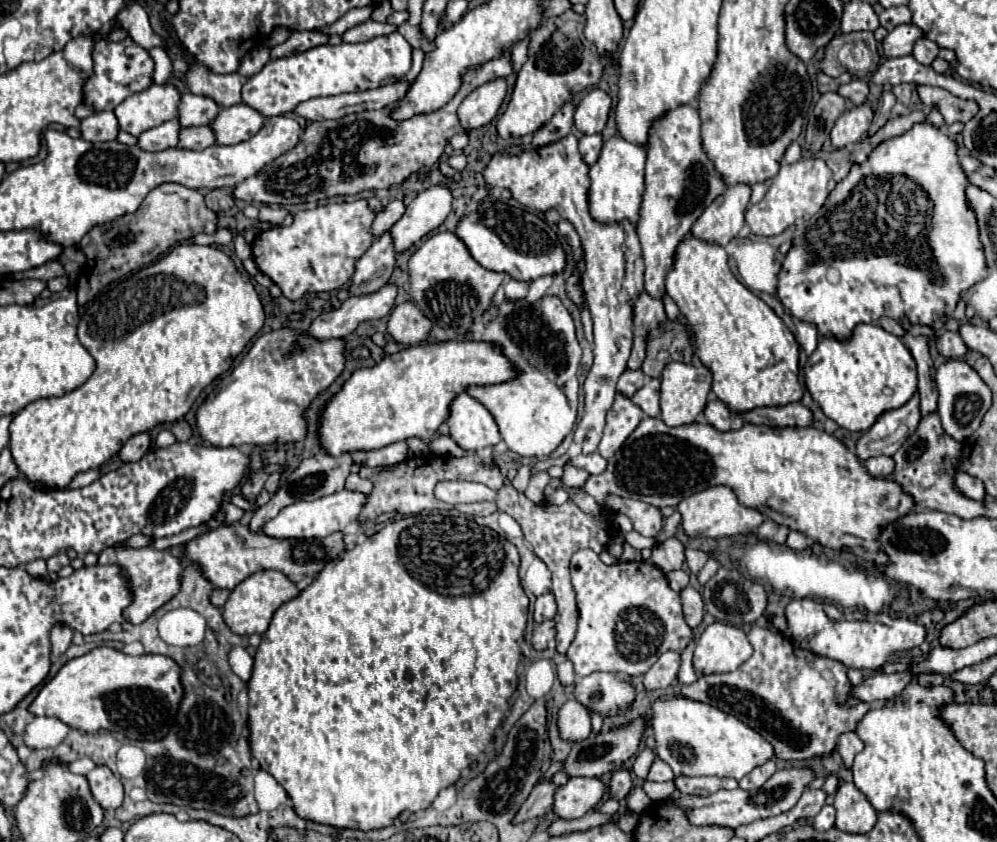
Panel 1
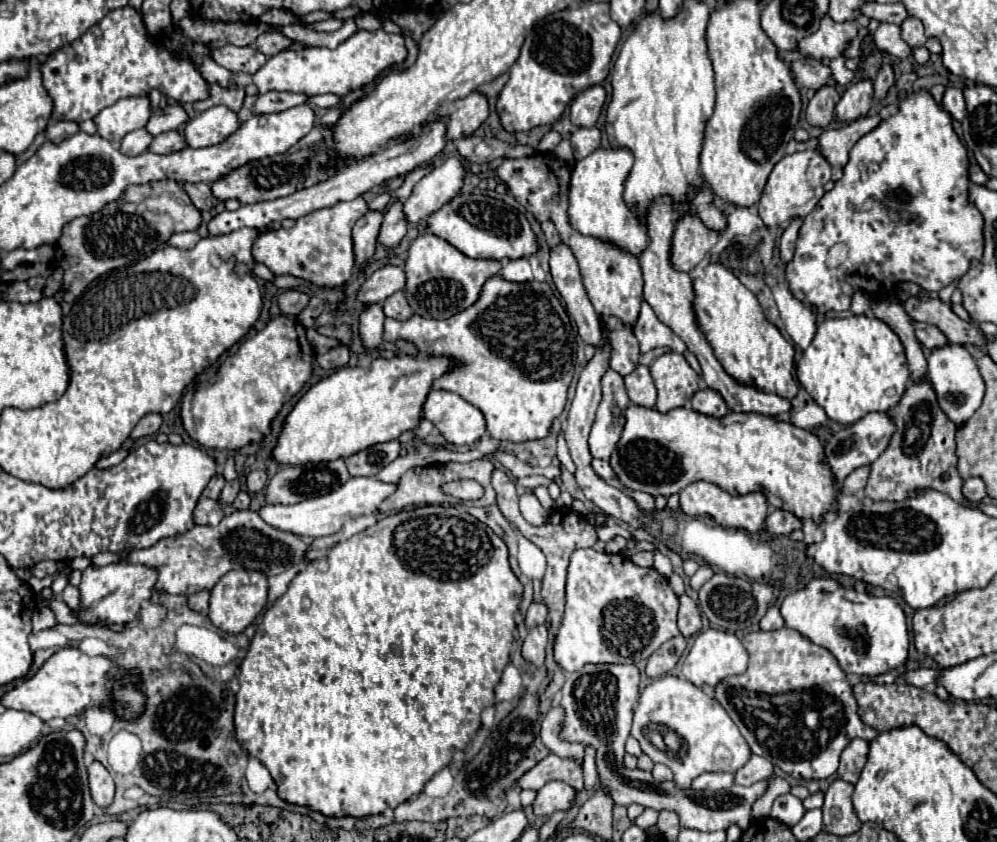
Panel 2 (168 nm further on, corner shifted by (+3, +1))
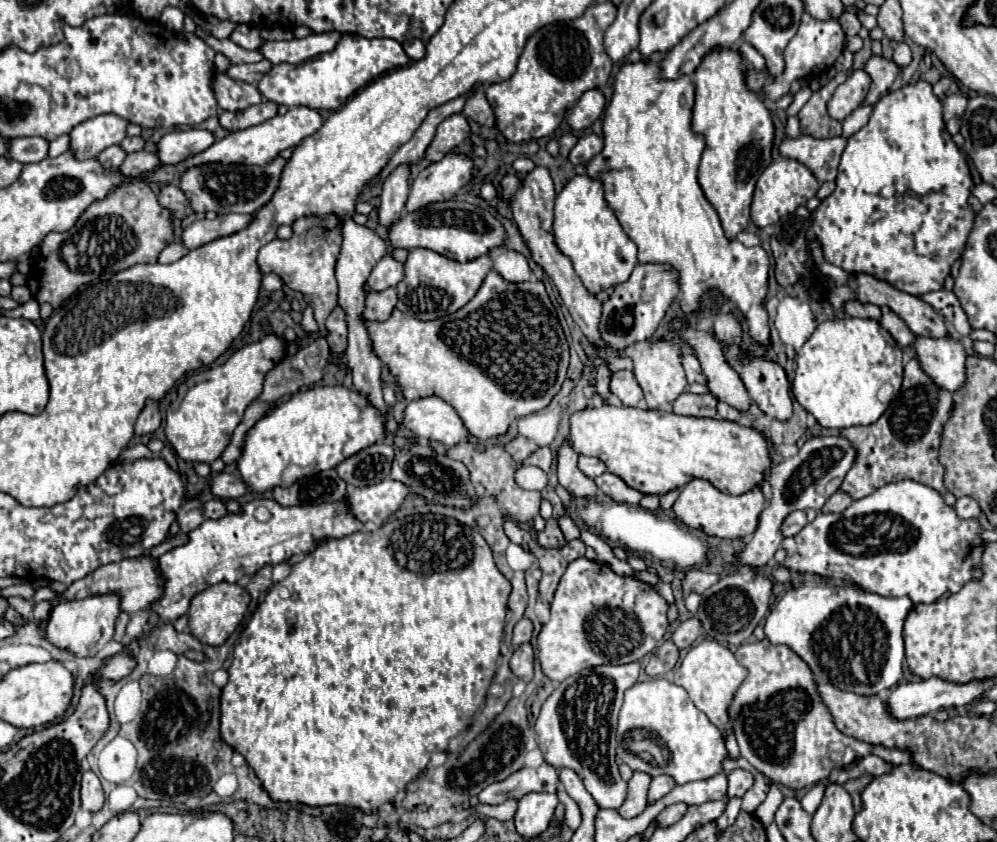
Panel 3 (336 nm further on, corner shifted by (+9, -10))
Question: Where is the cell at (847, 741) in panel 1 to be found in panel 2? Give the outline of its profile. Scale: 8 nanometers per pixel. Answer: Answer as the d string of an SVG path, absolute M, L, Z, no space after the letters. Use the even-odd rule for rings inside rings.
M854 739L842 753L840 757L840 767L838 767L838 775L848 781L848 783L856 783L860 777L860 771L864 769L866 761L868 761L868 743L862 739Z

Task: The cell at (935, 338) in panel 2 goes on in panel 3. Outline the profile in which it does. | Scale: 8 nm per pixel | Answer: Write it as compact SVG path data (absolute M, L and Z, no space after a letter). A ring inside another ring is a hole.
M882 306L880 310L882 310L882 320L880 320L880 324L894 336L896 344L898 344L900 348L912 346L912 344L916 342L916 334L914 334L888 306Z

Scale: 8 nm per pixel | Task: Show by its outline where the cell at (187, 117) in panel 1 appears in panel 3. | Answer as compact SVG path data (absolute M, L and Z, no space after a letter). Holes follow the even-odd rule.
M128 136L128 138L124 138L122 142L120 142L120 146L126 150L126 152L138 152L138 150L142 150L144 148L144 138L142 136Z

